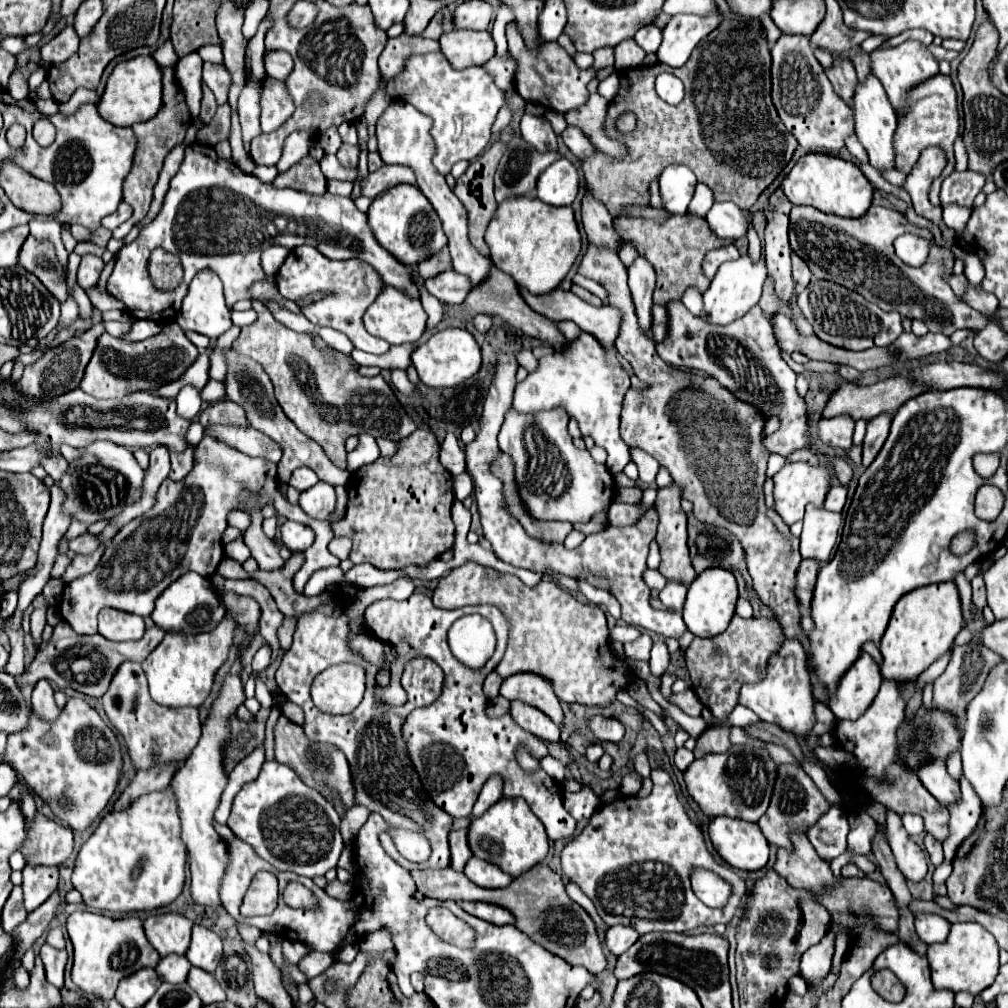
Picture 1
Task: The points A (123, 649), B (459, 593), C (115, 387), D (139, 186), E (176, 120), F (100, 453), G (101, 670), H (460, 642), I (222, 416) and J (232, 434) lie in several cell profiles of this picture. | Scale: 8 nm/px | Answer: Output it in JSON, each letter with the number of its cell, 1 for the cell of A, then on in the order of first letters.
{"A":1,"B":2,"C":3,"D":4,"E":4,"F":5,"G":1,"H":6,"I":7,"J":8}

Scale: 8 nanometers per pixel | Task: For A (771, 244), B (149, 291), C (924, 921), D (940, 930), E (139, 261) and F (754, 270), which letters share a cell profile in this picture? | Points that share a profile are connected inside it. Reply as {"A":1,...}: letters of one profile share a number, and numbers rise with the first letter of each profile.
{"A":1,"B":2,"C":3,"D":3,"E":2,"F":4}

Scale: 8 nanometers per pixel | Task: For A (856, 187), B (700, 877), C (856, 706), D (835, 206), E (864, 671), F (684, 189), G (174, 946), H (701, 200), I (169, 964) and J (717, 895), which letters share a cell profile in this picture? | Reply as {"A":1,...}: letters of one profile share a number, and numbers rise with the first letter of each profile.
{"A":1,"B":2,"C":3,"D":1,"E":3,"F":4,"G":5,"H":6,"I":7,"J":2}

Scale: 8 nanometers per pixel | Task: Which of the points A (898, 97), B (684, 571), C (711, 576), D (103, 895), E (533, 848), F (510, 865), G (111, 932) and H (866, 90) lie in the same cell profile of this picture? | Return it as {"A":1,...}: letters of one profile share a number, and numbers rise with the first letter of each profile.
{"A":1,"B":2,"C":3,"D":4,"E":5,"F":5,"G":6,"H":7}

